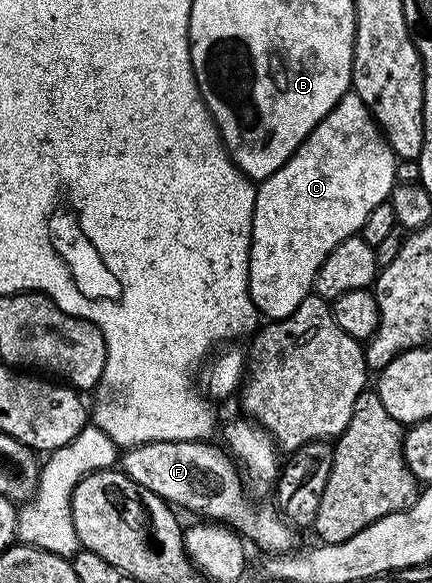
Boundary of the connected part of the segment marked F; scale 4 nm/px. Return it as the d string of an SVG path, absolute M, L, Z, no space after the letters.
M204 439L132 445L122 454L121 469L129 479L133 479L133 483L153 491L153 495L162 501L180 510L192 509L195 513L204 513L207 516L204 518L214 519L238 531L250 544L252 541L257 548L264 549L267 555L298 550L300 534L283 520L282 513L274 504L254 505L247 501L247 493L243 490L245 481L237 472L234 460L218 444L215 446L211 443Z

